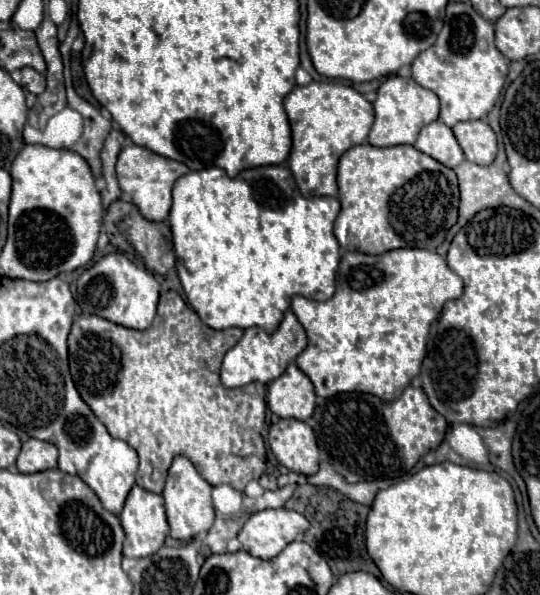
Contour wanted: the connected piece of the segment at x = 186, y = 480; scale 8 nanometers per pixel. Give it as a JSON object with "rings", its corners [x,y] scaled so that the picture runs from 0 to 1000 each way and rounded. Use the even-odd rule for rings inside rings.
{"rings":[[[326,766],[311,790],[307,817],[304,817],[304,847],[307,847],[307,871],[315,881],[315,901],[330,908],[348,908],[367,894],[381,894],[396,877],[396,850],[389,837],[393,817],[367,797],[359,780],[344,766]]]}

